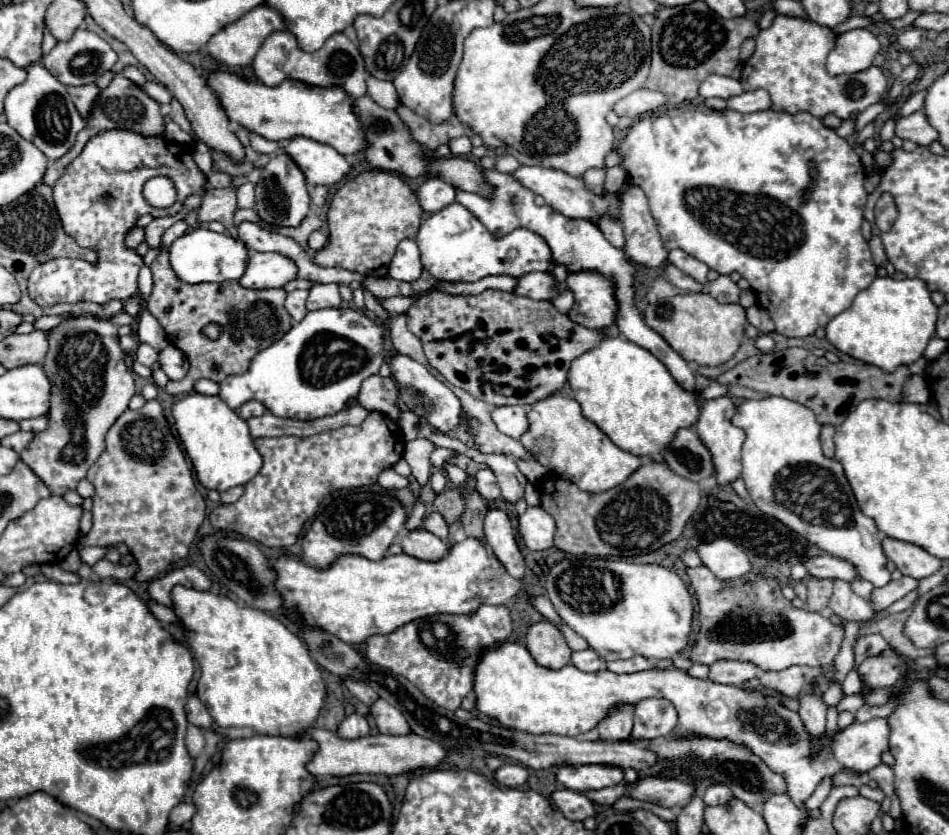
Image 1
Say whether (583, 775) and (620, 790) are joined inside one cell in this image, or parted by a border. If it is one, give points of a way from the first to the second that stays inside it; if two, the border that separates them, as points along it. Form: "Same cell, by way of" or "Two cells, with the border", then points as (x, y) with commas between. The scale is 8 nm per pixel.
Two cells, with the border (584, 792), (598, 791), (599, 789), (605, 789), (605, 787), (612, 787), (613, 785), (619, 785), (619, 783), (624, 782)

